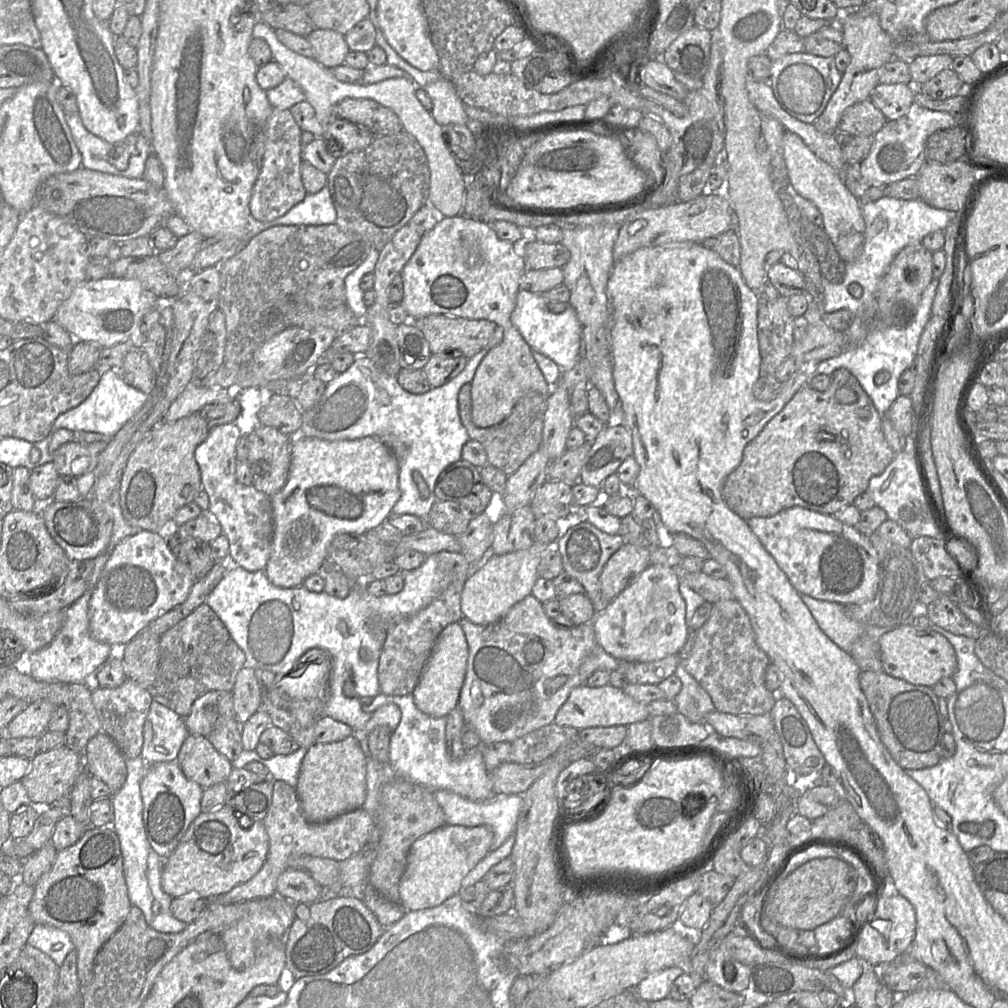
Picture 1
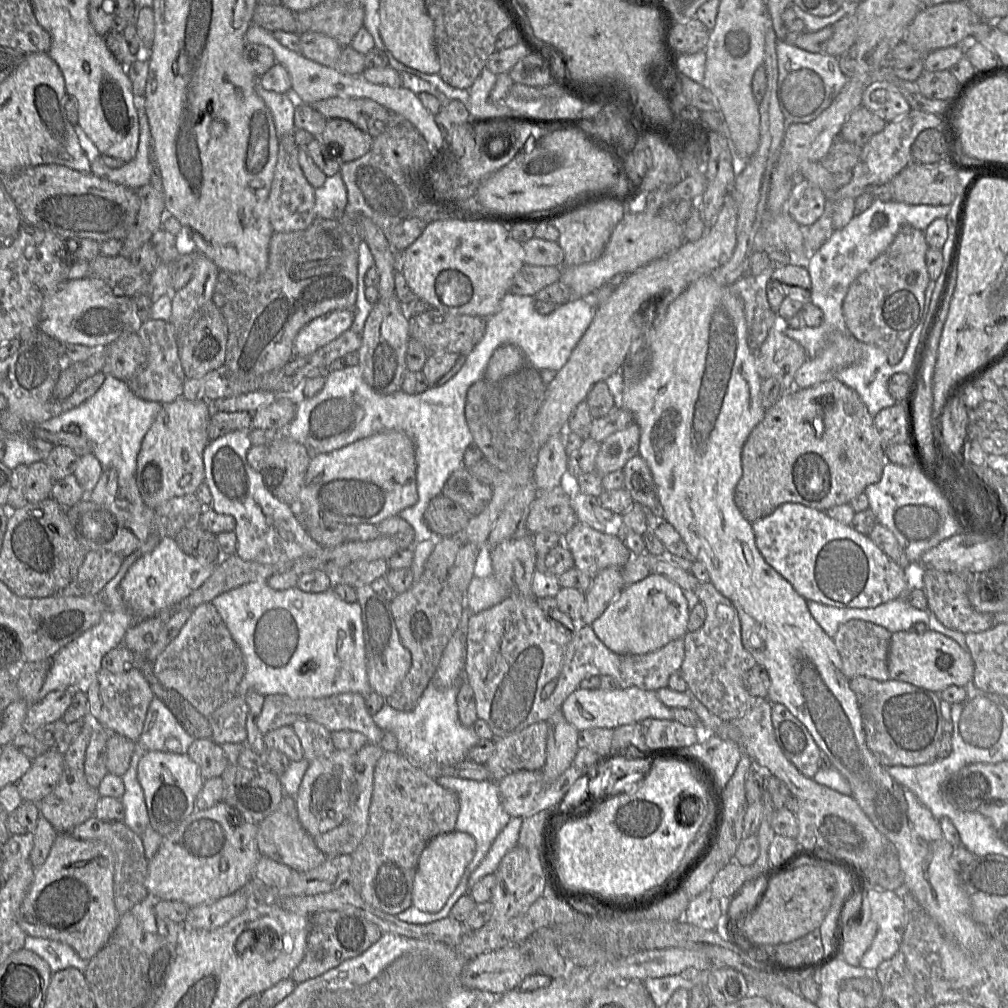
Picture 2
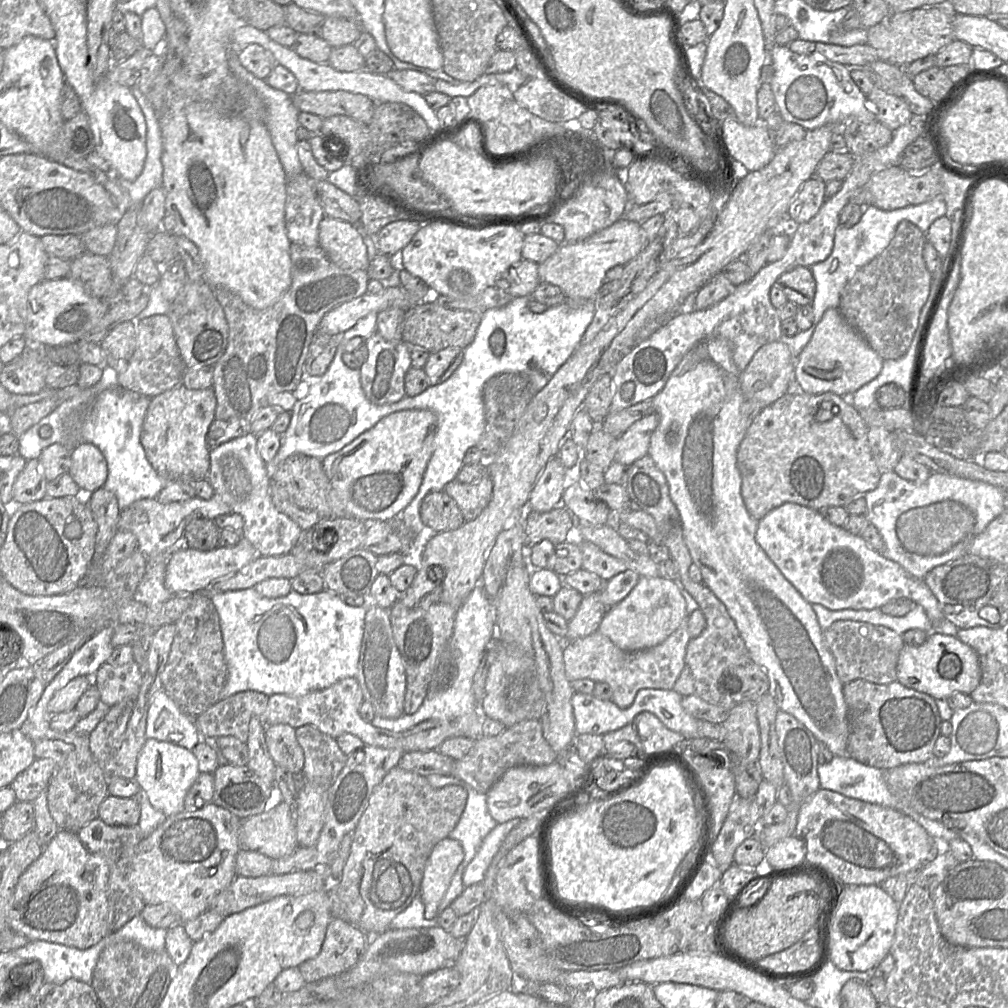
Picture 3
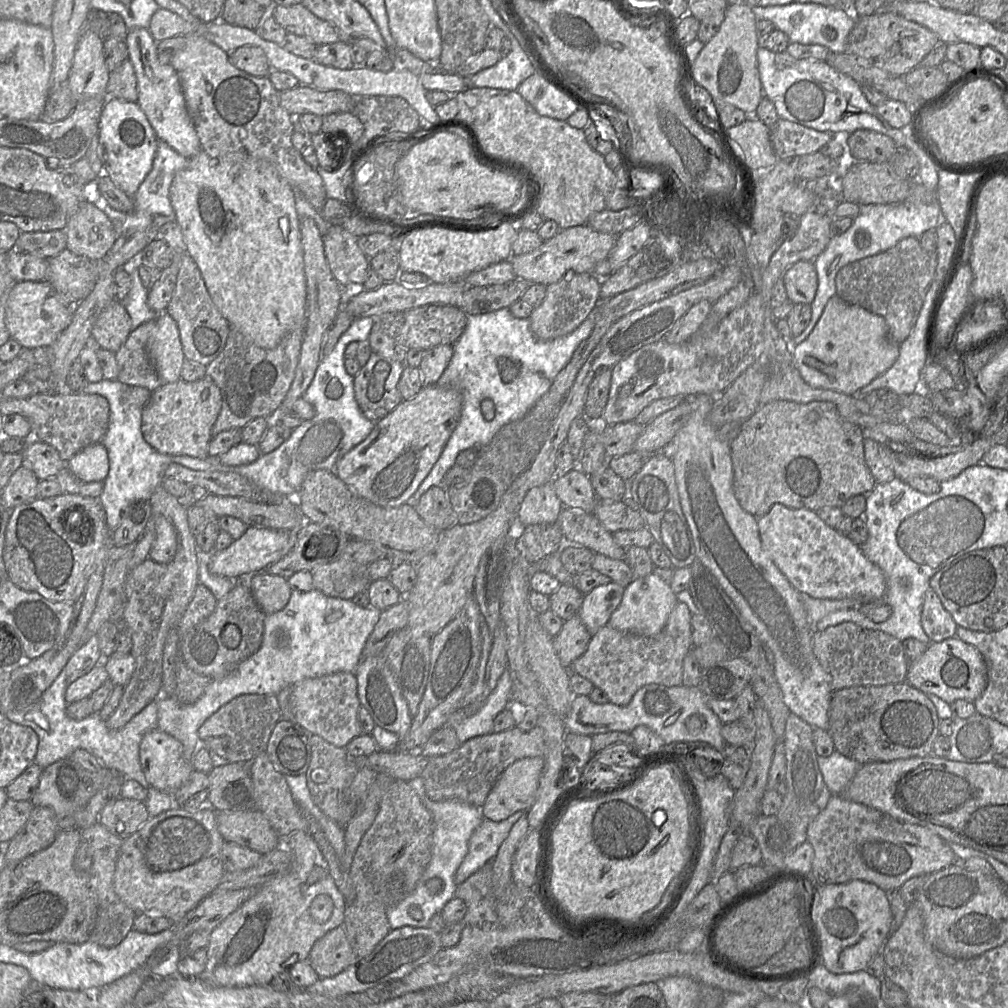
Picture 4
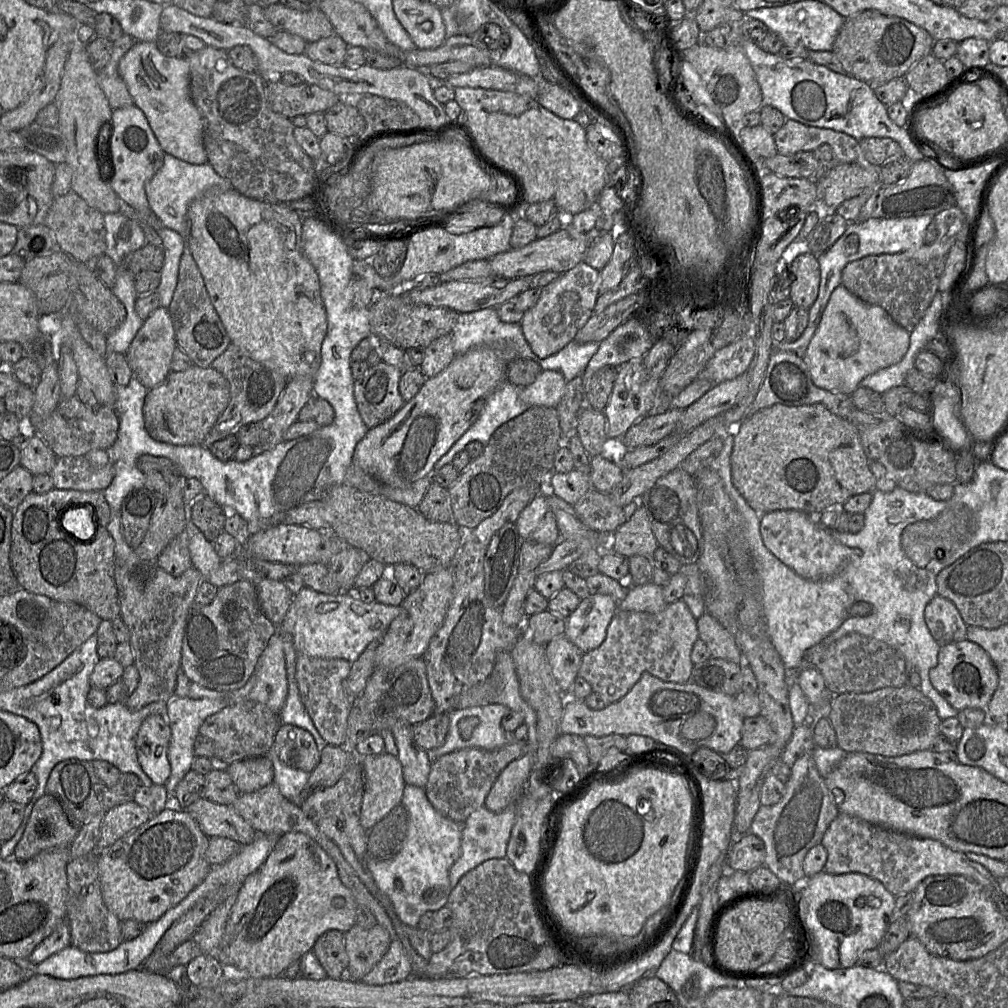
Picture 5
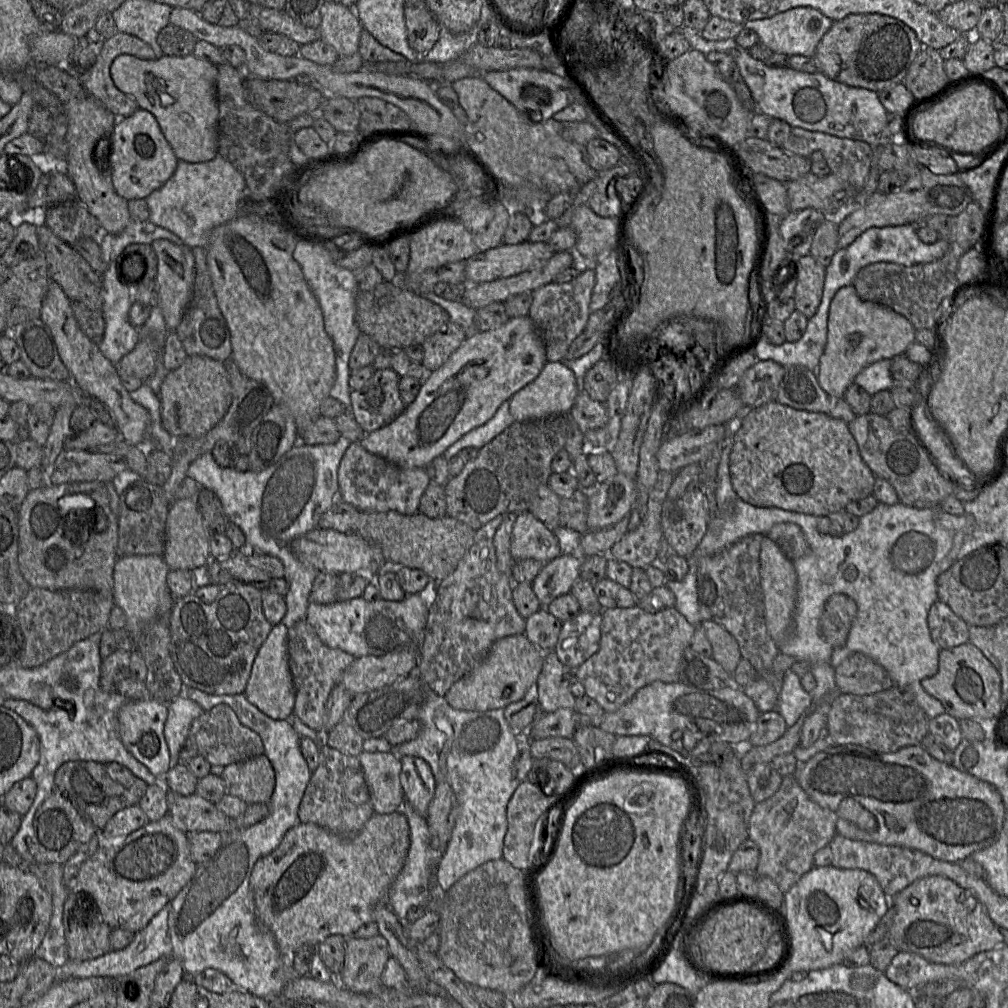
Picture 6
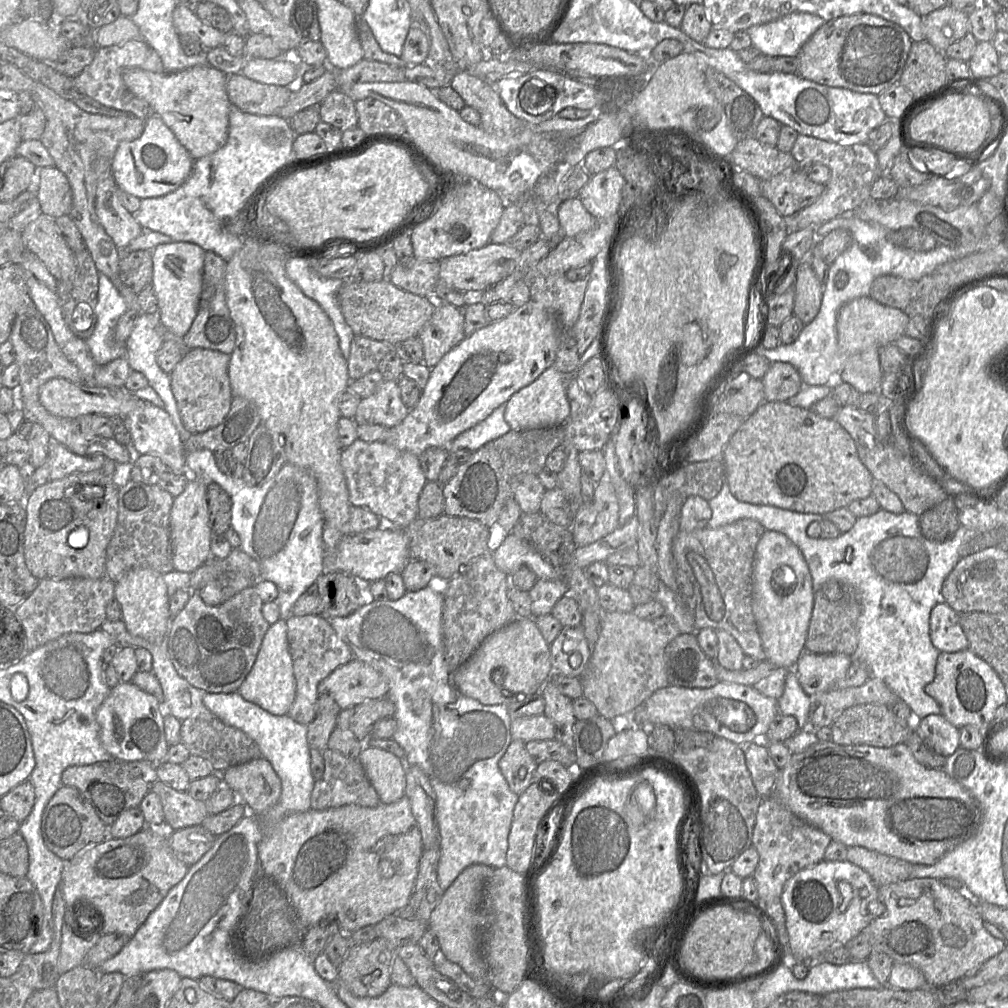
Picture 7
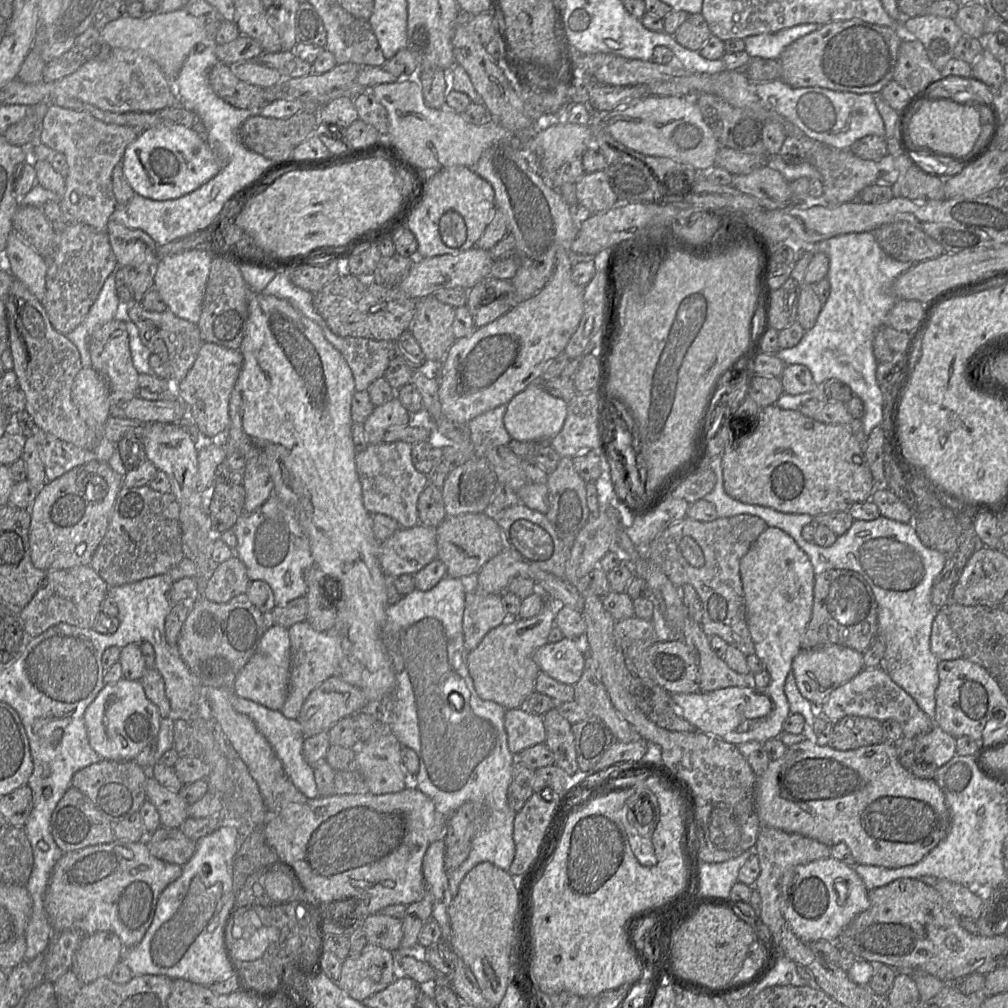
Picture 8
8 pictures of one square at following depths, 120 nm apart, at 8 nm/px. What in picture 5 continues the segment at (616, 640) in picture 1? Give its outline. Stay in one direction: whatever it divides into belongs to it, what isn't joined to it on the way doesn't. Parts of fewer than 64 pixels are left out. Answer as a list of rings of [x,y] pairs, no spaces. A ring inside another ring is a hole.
[[[650,581],[644,585],[632,585],[627,596],[618,603],[618,608],[625,611],[659,613],[667,605],[662,587]]]

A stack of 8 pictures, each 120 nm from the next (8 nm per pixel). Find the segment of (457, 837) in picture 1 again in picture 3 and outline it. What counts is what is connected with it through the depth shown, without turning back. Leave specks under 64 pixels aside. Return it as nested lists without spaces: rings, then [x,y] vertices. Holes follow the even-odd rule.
[[[449,837],[442,839],[433,848],[425,865],[419,895],[425,905],[426,919],[438,915],[438,906],[463,859],[462,845]]]

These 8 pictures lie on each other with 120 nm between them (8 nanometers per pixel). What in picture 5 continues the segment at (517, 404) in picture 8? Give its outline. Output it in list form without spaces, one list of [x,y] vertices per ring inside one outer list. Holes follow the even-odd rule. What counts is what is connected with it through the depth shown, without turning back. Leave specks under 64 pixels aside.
[[[542,370],[535,381],[521,388],[520,399],[530,406],[556,407],[565,391],[567,381],[556,370]]]

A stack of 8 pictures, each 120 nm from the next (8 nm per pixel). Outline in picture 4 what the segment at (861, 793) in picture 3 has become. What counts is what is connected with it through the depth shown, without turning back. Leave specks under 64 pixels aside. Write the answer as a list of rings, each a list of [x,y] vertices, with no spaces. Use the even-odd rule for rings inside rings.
[[[835,750],[828,757],[818,755],[818,766],[828,790],[842,795],[861,764]]]

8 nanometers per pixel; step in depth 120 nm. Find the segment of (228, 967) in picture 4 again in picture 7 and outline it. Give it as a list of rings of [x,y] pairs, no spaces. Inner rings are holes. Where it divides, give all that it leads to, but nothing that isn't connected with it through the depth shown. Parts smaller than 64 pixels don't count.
[[[404,795],[394,803],[375,807],[349,804],[291,813],[276,824],[264,826],[258,860],[260,874],[279,885],[303,923],[313,927],[322,921],[336,920],[343,933],[351,934],[364,926],[376,925],[410,902],[423,850],[420,828]]]

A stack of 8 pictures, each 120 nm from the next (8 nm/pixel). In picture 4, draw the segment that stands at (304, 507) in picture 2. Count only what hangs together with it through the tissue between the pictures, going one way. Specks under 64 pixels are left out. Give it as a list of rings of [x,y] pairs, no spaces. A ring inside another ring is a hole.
[[[424,385],[411,399],[376,422],[370,434],[336,464],[336,475],[357,495],[385,508],[408,503],[438,460],[461,418],[462,394],[455,388]]]

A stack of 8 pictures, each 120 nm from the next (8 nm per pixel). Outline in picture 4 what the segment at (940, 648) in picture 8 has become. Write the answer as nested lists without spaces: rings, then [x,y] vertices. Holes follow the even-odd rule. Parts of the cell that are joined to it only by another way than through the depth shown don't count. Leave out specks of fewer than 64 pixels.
[[[928,589],[924,596],[921,624],[931,642],[940,642],[955,637],[958,627],[932,589]]]

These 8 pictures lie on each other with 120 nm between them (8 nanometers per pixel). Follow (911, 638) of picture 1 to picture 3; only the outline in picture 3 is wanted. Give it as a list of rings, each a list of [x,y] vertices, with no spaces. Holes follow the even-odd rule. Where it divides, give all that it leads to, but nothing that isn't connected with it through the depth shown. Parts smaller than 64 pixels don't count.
[[[932,631],[925,642],[915,646],[904,644],[897,663],[897,679],[907,688],[925,693],[936,699],[947,699],[955,693],[970,695],[981,680],[977,653],[957,637]]]

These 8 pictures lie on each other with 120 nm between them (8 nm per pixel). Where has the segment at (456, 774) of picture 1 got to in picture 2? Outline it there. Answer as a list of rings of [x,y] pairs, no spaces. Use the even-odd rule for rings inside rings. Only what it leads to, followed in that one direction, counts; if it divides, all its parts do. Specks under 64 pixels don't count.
[[[460,681],[447,689],[440,689],[430,683],[412,711],[398,711],[385,702],[372,719],[381,730],[396,736],[398,752],[412,764],[421,768],[432,762],[456,766],[467,759],[470,749],[480,740],[473,727],[465,727],[459,720],[457,707],[459,690]]]

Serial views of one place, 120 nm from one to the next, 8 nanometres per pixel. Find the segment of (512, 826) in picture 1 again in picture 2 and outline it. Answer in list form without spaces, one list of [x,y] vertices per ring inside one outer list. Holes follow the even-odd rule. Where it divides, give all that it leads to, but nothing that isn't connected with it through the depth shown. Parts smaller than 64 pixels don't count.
[[[441,776],[435,778],[434,780],[441,787],[452,790],[458,794],[460,810],[455,824],[455,830],[458,832],[468,833],[474,837],[476,841],[476,853],[470,864],[467,866],[457,888],[440,911],[436,913],[427,913],[419,910],[415,906],[411,906],[397,915],[401,921],[409,924],[430,924],[437,920],[444,919],[450,914],[451,909],[459,900],[459,898],[468,893],[468,881],[470,875],[484,860],[494,840],[512,818],[504,810],[501,804],[500,792],[497,782],[492,780],[475,781],[451,776]]]

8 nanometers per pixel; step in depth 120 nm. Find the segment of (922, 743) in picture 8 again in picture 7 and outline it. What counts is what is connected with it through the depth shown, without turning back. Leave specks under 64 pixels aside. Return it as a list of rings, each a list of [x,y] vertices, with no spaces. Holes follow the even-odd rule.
[[[931,714],[921,718],[917,730],[931,750],[946,758],[960,747],[959,729],[942,714]]]

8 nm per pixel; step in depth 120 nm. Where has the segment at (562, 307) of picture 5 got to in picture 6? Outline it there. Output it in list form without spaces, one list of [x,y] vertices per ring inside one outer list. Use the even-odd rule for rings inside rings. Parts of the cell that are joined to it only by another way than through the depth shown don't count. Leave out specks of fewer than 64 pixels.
[[[584,268],[569,282],[552,281],[533,291],[533,300],[527,316],[543,339],[548,362],[562,361],[572,341],[584,331],[590,314],[589,304],[595,282],[595,271],[592,268]]]

